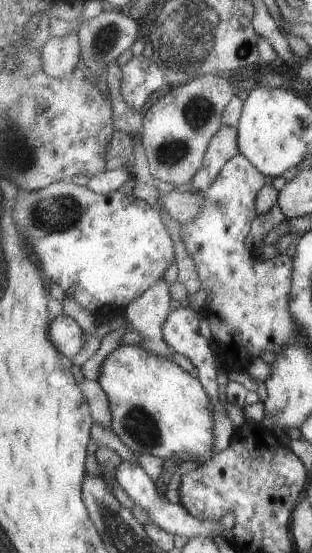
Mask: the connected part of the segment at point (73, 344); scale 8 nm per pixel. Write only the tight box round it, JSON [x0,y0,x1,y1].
[50,315,87,359]

